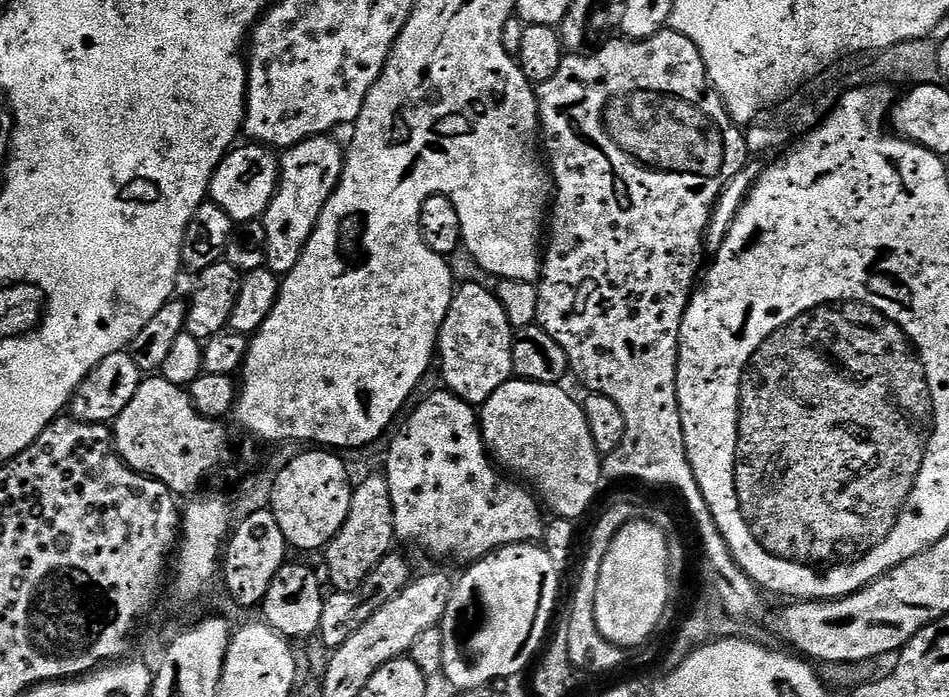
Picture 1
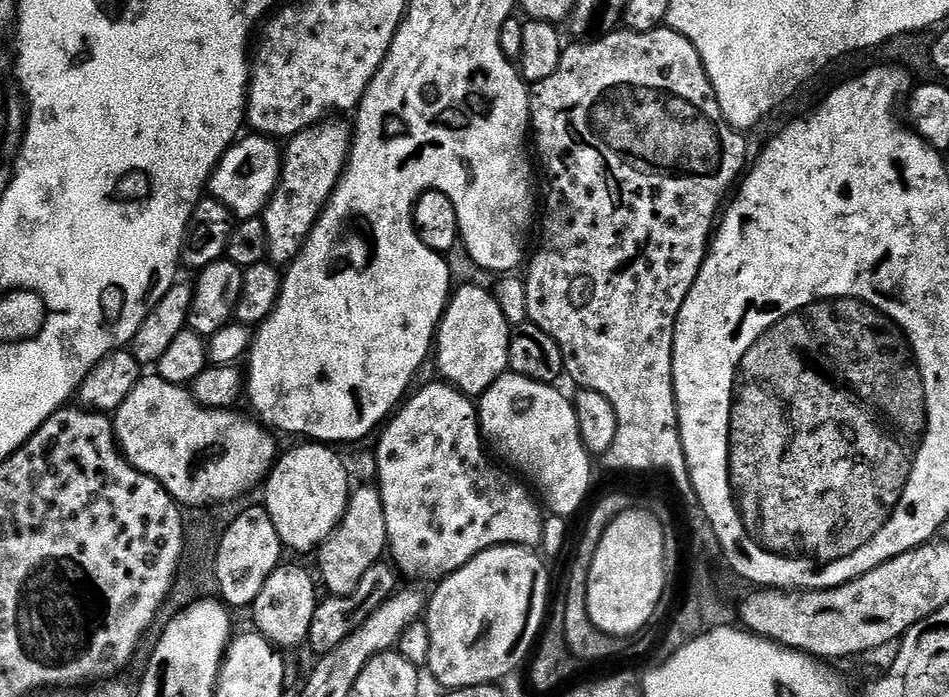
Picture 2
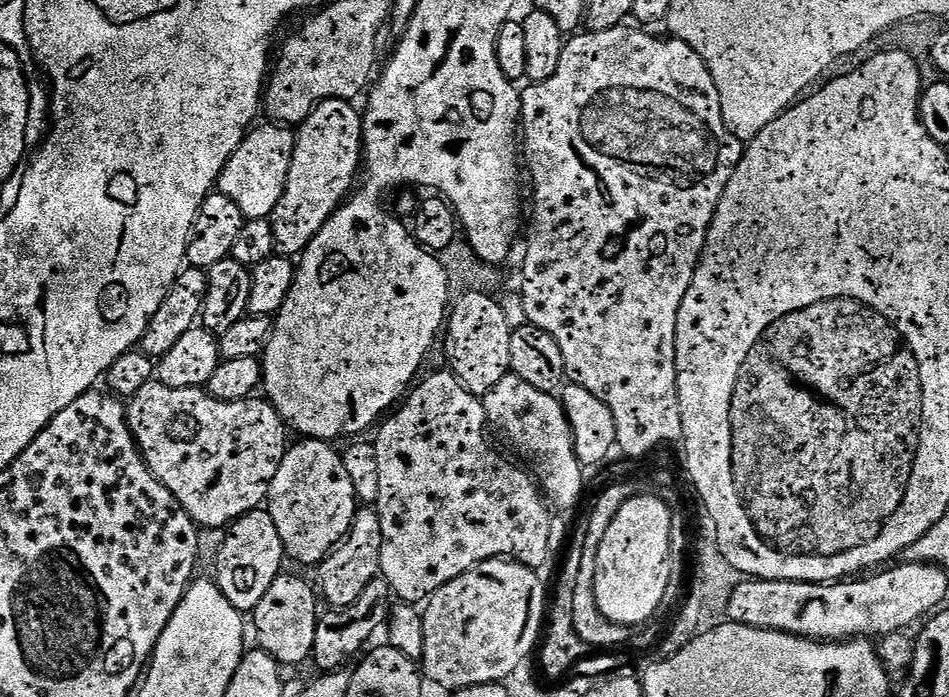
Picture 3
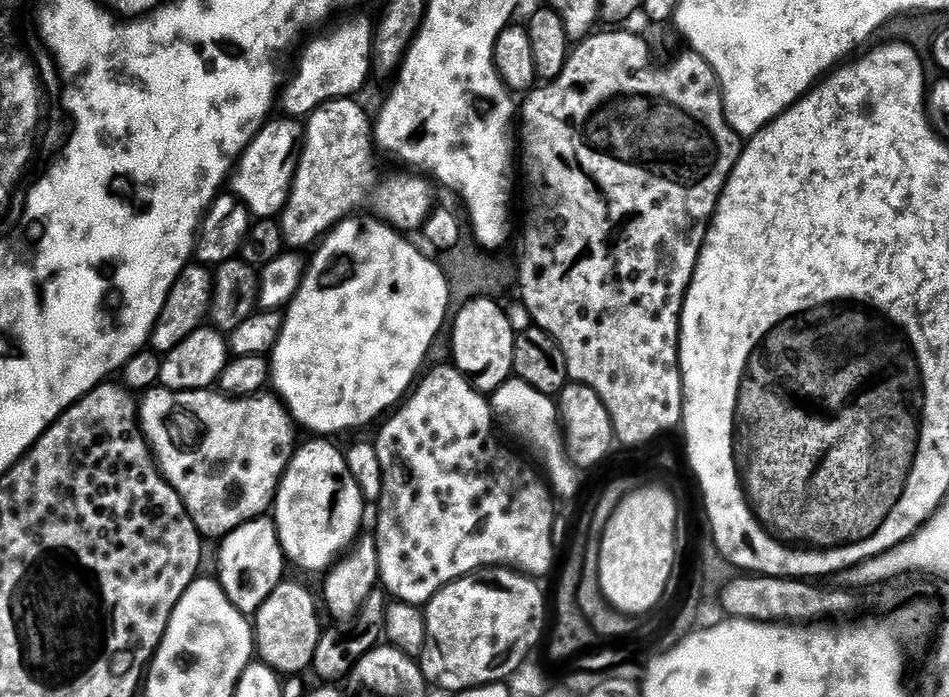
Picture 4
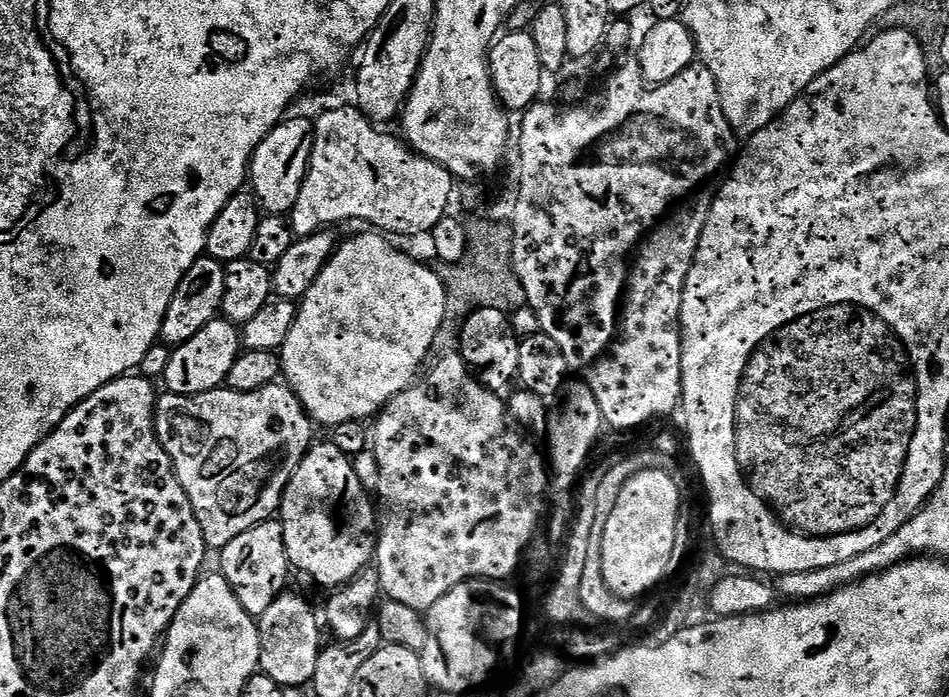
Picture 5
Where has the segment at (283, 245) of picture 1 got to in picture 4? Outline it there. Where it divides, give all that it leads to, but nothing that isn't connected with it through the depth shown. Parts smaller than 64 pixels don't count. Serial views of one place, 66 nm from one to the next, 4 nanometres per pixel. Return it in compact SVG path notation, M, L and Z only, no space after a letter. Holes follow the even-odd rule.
M352 98L328 100L317 108L306 120L306 131L300 154L300 168L296 171L296 181L292 184L292 193L288 204L278 217L280 229L284 231L287 247L292 250L304 250L307 244L315 245L325 234L332 231L352 211L356 204L364 200L364 191L368 188L368 175L372 172L372 148L374 149L374 124L364 113L364 108Z

